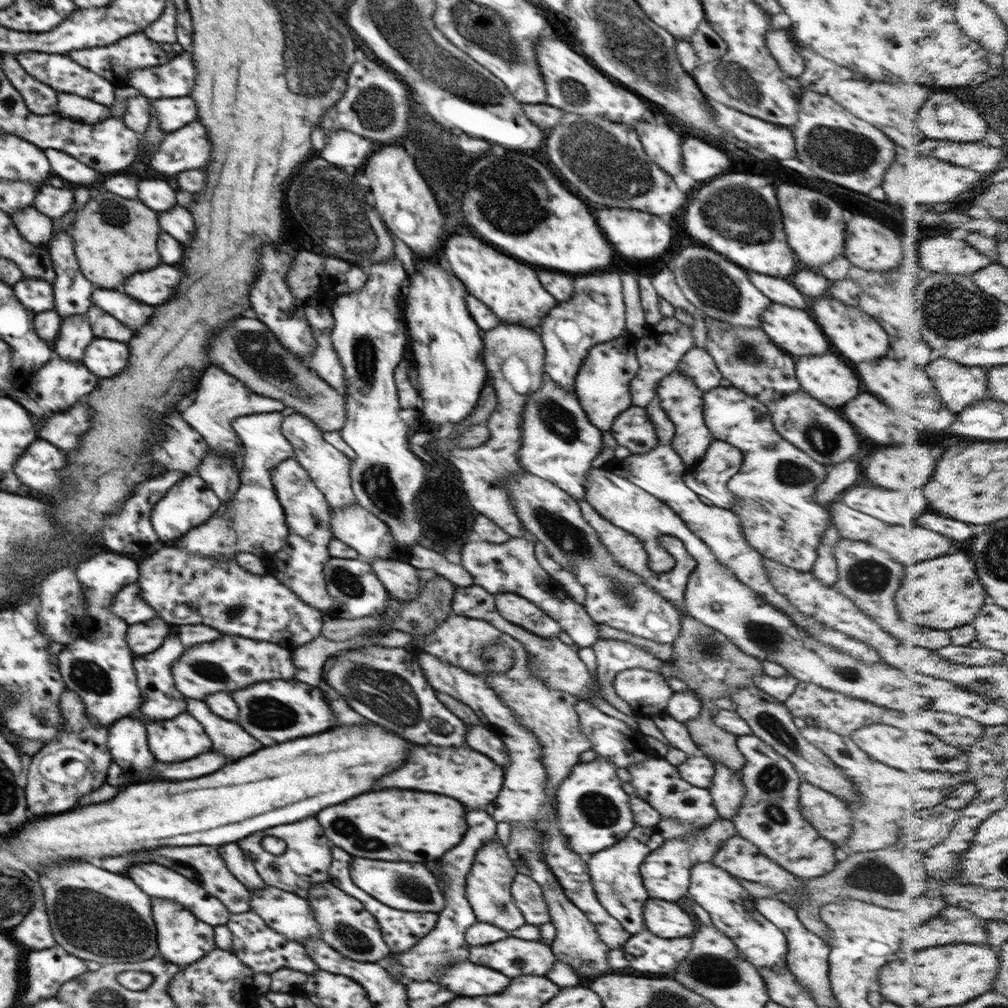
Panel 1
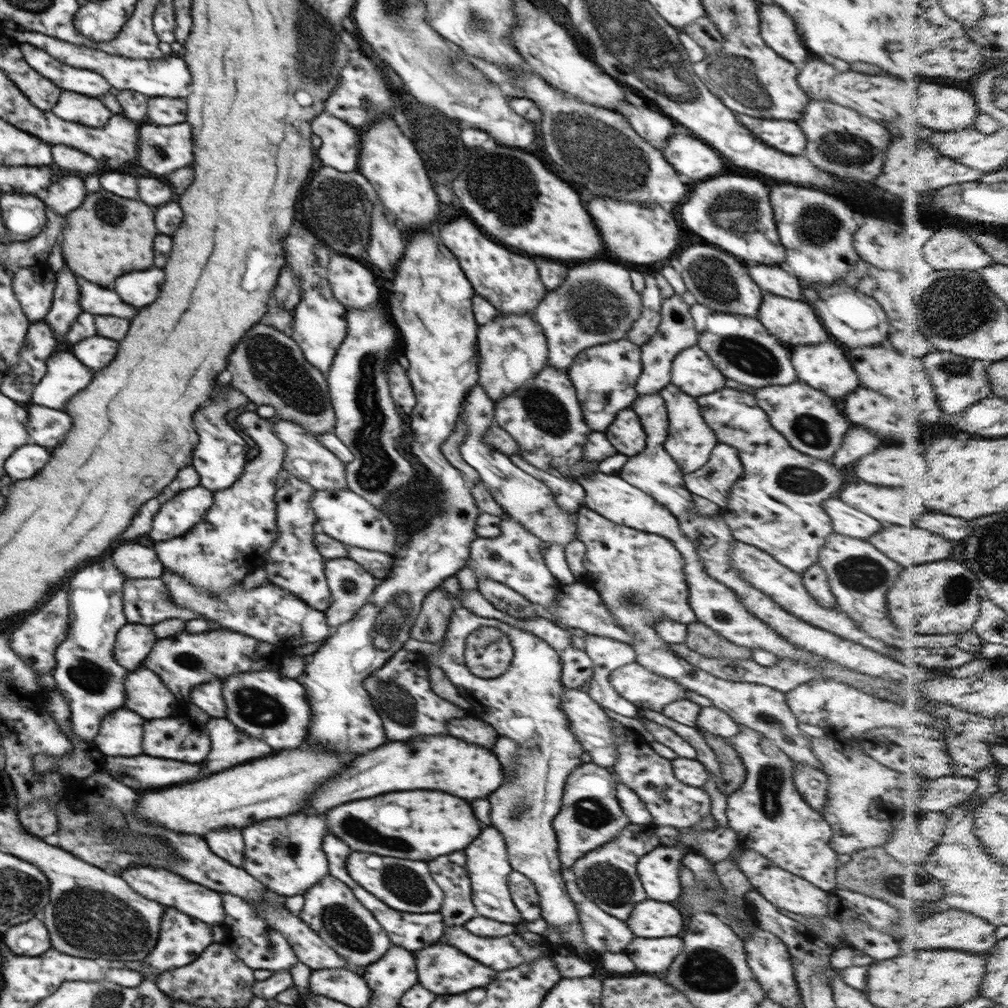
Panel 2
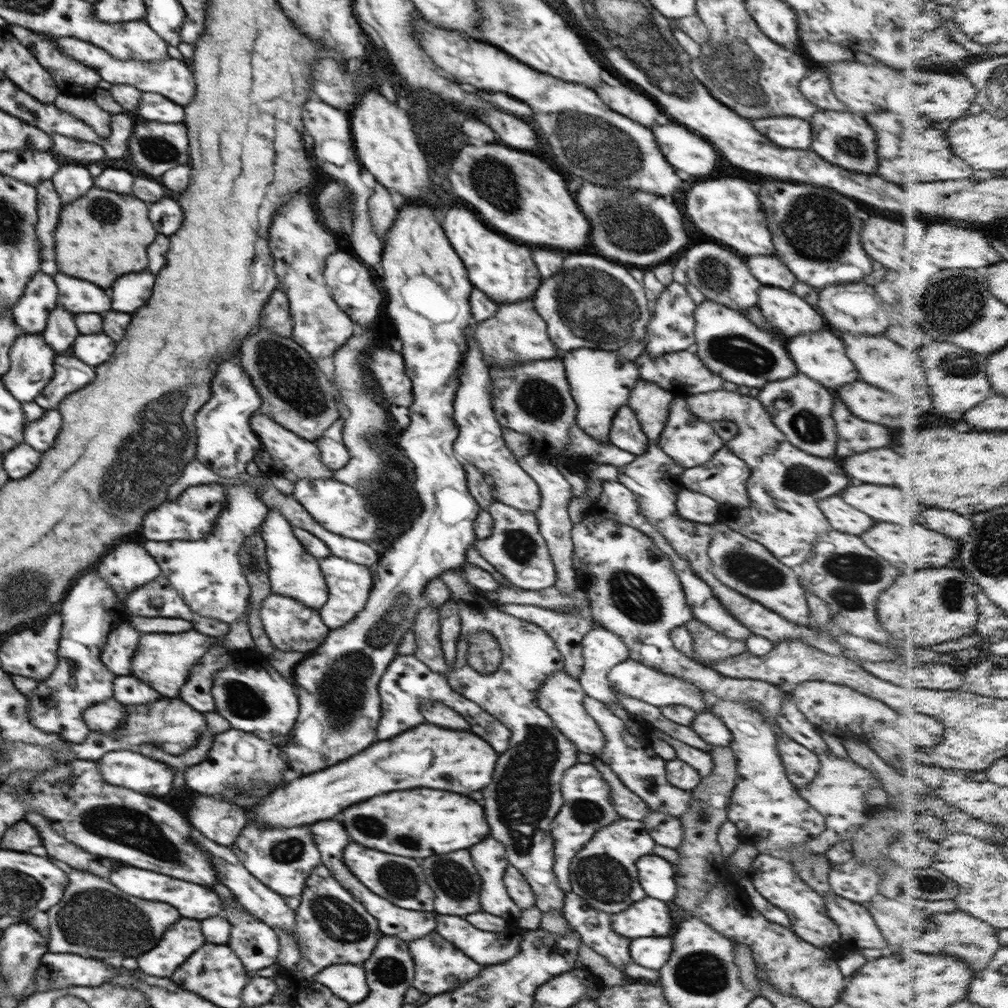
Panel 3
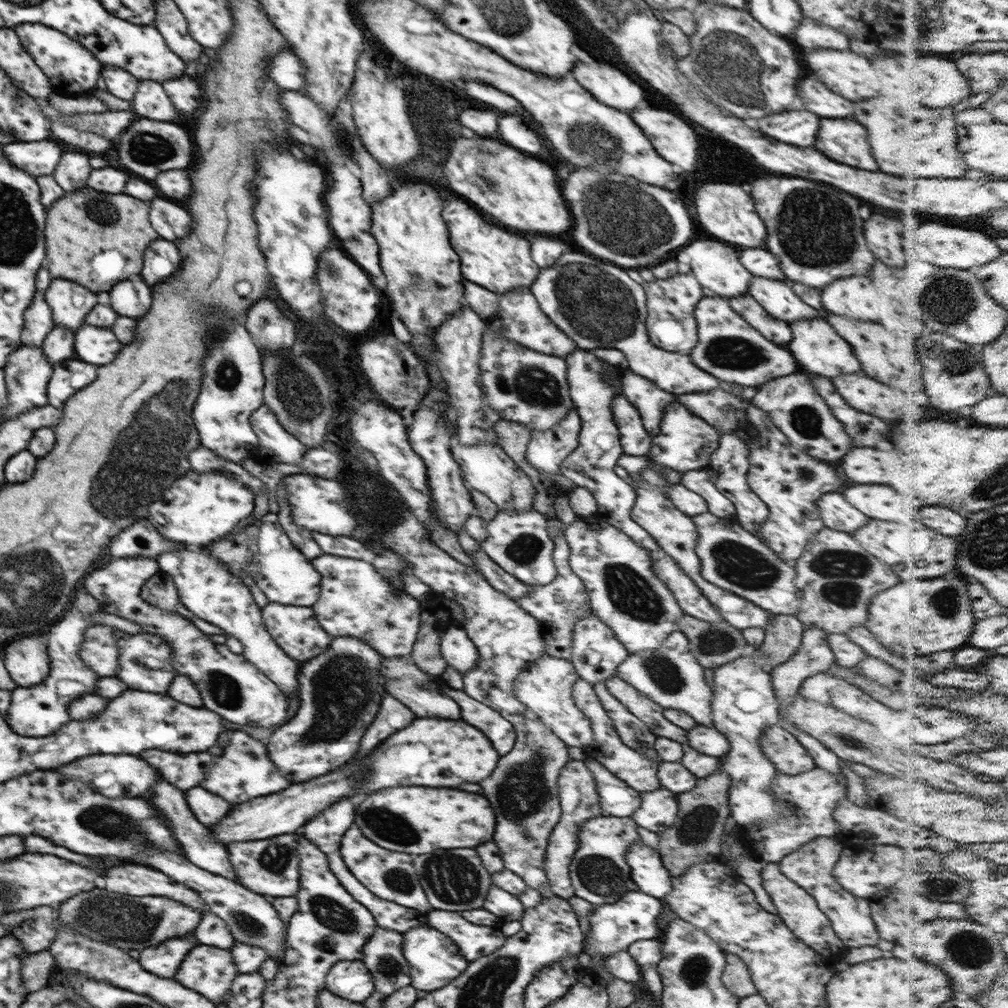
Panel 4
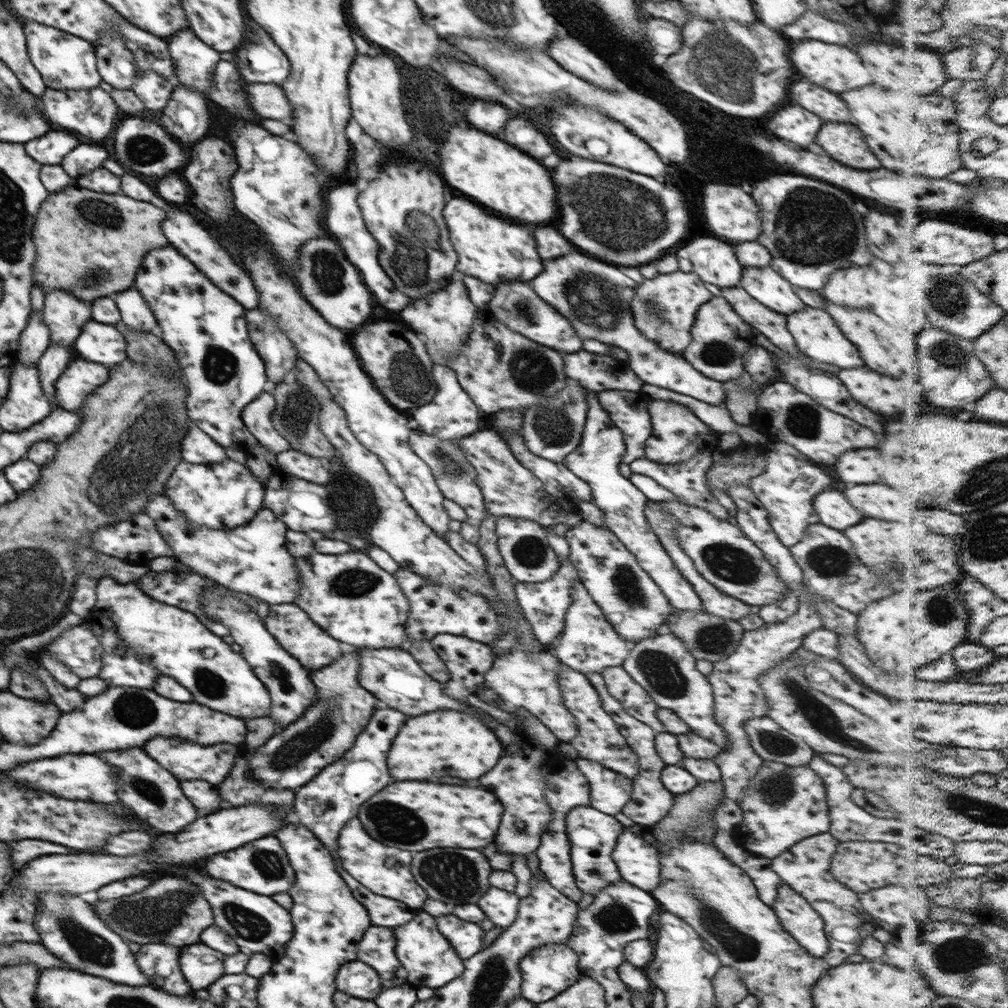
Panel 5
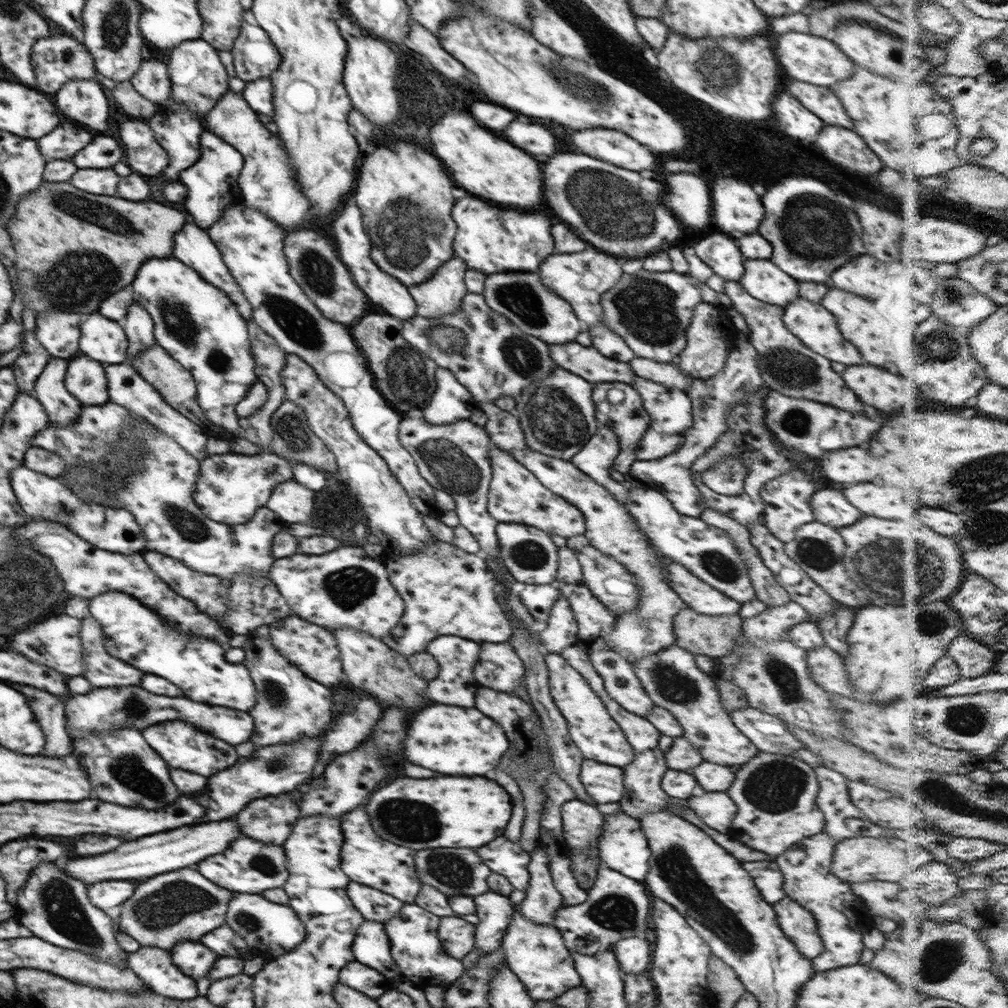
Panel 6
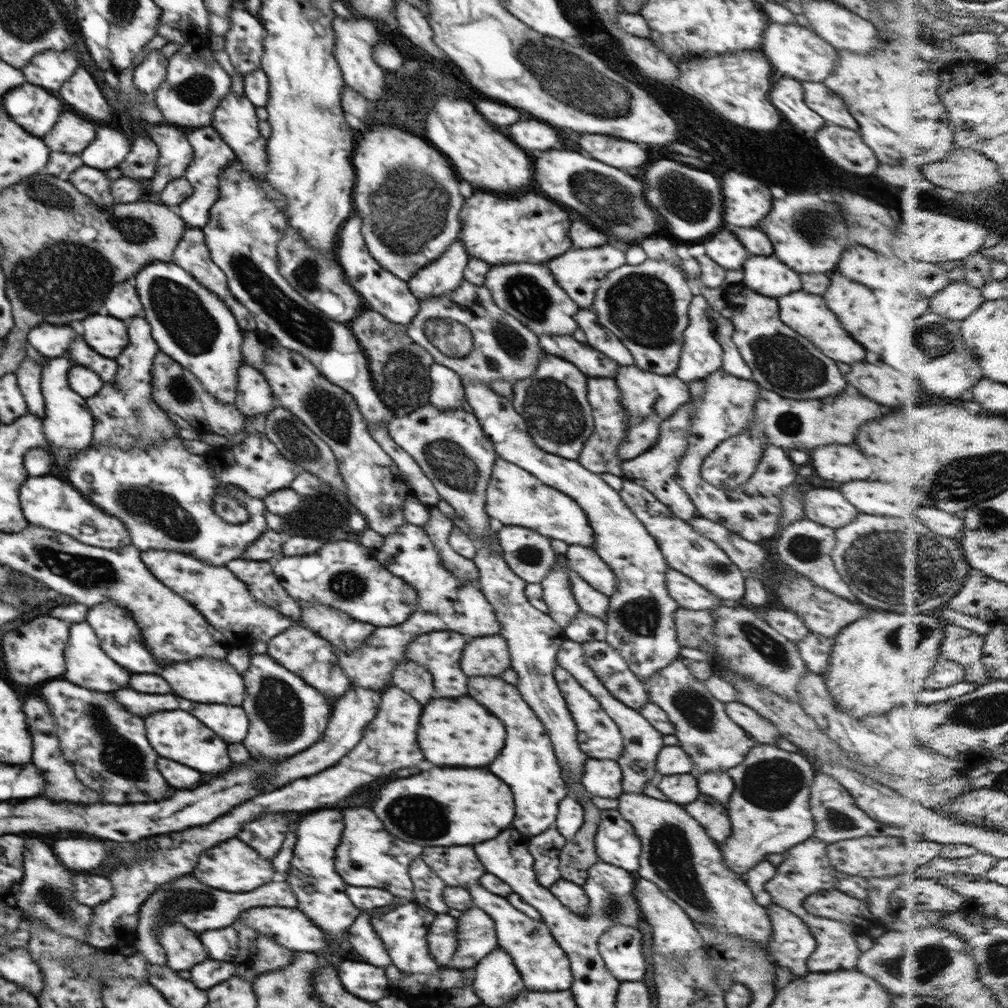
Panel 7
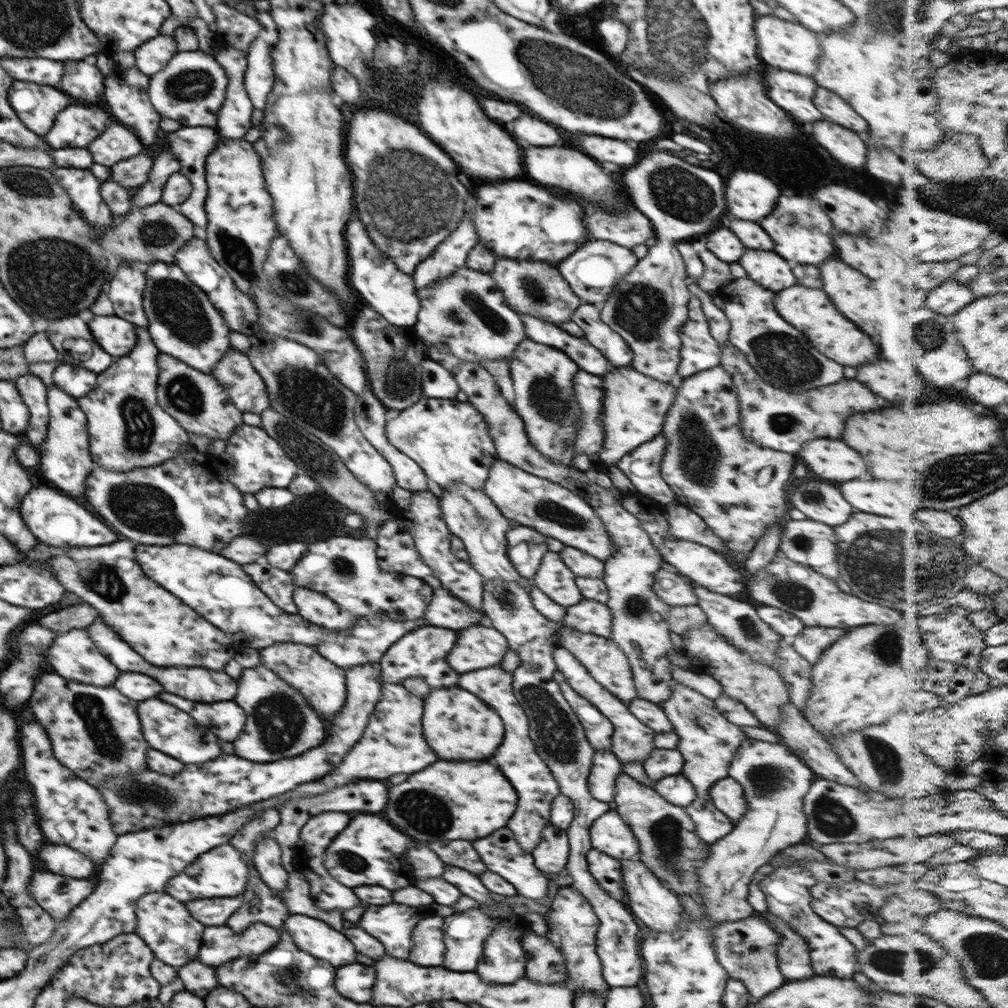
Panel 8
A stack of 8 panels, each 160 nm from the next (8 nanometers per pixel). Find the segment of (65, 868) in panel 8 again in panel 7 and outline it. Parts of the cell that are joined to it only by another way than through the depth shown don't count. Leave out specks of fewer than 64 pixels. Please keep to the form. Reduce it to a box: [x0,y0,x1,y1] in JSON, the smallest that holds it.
[54,840,106,868]

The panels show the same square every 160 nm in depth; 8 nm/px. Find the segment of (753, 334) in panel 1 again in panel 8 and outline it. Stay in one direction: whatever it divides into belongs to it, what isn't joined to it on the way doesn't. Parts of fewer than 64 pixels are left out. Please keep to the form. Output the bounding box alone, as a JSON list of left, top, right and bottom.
[677,296,722,379]

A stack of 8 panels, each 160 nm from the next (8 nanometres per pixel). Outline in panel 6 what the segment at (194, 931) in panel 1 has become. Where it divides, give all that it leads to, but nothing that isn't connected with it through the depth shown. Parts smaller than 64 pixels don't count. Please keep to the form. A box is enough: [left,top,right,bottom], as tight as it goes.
[127,946,198,1000]

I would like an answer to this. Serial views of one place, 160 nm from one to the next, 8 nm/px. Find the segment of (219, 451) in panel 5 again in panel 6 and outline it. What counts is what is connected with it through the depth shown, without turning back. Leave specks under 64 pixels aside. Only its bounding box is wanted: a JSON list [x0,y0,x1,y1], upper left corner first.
[103,362,209,461]

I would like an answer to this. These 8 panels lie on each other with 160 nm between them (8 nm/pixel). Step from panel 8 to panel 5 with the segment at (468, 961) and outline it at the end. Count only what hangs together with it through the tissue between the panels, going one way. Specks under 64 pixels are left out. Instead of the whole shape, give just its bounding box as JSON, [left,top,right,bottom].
[477,887,521,928]

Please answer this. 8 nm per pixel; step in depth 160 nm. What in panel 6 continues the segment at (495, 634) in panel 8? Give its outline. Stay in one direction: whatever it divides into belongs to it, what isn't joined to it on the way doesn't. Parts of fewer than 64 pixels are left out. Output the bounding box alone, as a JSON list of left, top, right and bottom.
[473,642,526,696]

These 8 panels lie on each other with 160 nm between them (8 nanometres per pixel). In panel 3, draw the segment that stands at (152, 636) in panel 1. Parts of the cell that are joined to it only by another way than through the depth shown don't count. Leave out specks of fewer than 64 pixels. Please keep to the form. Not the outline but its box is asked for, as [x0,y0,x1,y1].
[99,623,140,677]

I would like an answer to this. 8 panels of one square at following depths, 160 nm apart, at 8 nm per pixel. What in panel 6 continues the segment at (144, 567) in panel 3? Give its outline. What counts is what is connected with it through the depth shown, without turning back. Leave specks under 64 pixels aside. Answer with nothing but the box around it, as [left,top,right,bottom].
[89,590,258,713]

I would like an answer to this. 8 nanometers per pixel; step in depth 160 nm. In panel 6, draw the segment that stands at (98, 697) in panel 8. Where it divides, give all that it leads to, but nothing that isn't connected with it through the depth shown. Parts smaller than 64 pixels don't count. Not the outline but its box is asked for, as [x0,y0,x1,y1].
[72,728,178,810]

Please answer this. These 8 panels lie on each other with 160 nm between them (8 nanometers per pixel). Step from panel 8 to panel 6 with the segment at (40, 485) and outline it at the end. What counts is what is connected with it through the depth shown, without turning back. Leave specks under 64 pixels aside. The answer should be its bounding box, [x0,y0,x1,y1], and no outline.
[10,464,147,554]

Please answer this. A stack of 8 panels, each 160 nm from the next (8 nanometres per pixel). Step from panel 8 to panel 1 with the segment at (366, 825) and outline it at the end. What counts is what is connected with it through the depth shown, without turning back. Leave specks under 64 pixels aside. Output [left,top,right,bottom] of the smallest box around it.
[350,858,445,913]

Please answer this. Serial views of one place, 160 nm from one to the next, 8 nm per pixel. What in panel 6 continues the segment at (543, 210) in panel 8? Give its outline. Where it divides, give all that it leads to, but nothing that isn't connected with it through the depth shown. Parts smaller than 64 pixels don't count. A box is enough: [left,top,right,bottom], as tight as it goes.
[452,198,554,275]

